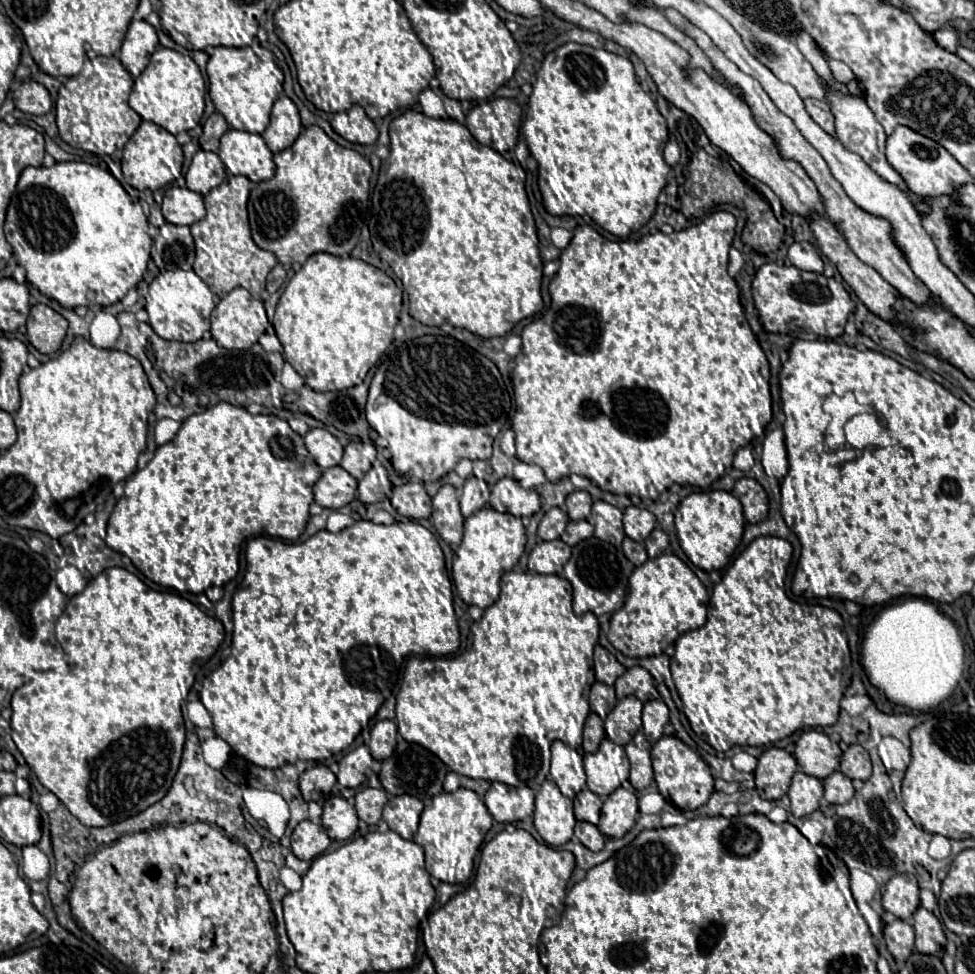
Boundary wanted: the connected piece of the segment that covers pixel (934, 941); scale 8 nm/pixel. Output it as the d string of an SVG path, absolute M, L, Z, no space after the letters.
M919 906L913 914L913 926L915 926L915 946L923 954L935 954L941 956L945 948L945 934L943 926L937 920L937 916L923 906Z

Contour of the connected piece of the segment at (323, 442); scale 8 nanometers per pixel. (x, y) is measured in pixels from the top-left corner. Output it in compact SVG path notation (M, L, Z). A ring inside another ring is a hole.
M311 428L305 434L305 446L321 468L333 468L341 462L343 446L333 434L329 434L323 428Z

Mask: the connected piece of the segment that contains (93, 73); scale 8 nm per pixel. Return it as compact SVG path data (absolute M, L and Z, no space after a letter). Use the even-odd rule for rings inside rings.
M95 56L87 60L83 70L59 88L54 103L61 140L93 154L113 154L121 150L141 124L141 116L127 104L131 86L131 74L115 56Z

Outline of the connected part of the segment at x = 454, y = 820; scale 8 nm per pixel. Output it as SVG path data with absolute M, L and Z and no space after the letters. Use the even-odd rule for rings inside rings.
M459 788L457 792L441 792L423 810L419 820L419 830L413 840L425 850L427 872L441 882L457 884L467 882L473 872L475 854L493 824L493 816L487 806L477 798L473 790Z

